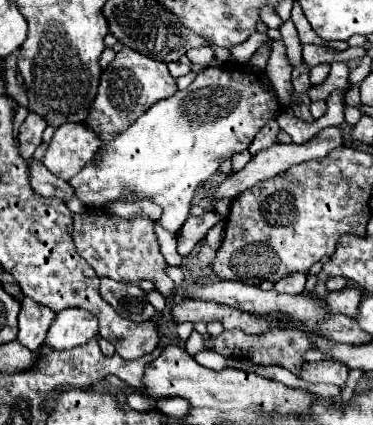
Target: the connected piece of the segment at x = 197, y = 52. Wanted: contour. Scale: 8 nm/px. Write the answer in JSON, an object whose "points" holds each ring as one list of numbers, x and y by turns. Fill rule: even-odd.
{"points":[[205,46,205,48,195,48,195,50,187,52,187,58,189,58,193,64,209,66,211,60,213,60,213,50,211,50,209,46]]}

